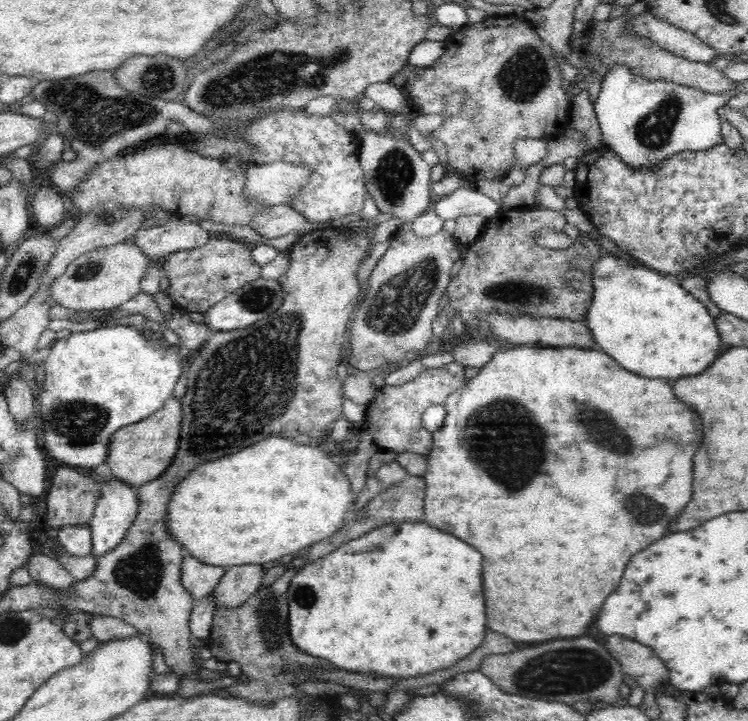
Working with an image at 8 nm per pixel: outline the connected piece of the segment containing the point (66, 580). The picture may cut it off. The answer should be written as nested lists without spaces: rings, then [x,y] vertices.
[[[33,553],[28,558],[27,569],[34,582],[45,584],[52,590],[59,590],[59,592],[66,592],[72,588],[74,579],[68,573],[66,568],[57,558],[50,555],[40,553]]]

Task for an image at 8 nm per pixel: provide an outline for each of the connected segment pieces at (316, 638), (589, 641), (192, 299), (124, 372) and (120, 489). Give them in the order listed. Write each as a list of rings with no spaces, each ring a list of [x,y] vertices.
[[[425,521],[420,522],[390,522],[381,528],[358,536],[354,542],[342,544],[330,556],[322,556],[314,562],[306,563],[299,568],[292,578],[288,589],[289,600],[289,635],[292,642],[306,654],[327,660],[335,668],[341,668],[351,673],[376,674],[377,676],[393,676],[397,680],[414,678],[420,674],[432,674],[444,670],[458,660],[472,654],[480,648],[486,636],[486,608],[484,608],[484,590],[482,590],[482,554],[462,540],[450,536],[447,532],[430,527]]]
[[[590,636],[554,640],[508,654],[490,654],[482,660],[479,670],[504,693],[567,705],[586,700],[602,700],[614,704],[621,698],[620,686],[626,675],[618,660],[608,652],[606,645]]]
[[[213,235],[200,248],[172,253],[163,268],[165,276],[170,279],[166,293],[176,308],[182,312],[200,312],[203,315],[214,304],[262,277],[261,267],[253,260],[252,247],[245,246],[241,240],[223,235]]]
[[[128,325],[72,333],[65,339],[56,340],[43,368],[44,390],[40,396],[37,394],[36,403],[42,422],[39,430],[41,444],[63,466],[75,467],[86,473],[106,460],[109,440],[116,430],[140,422],[164,406],[164,402],[173,396],[174,386],[184,372],[177,348],[167,346],[144,329]]]
[[[111,475],[111,481],[100,486],[100,500],[96,504],[94,518],[91,520],[93,555],[96,559],[104,554],[112,552],[126,537],[128,529],[134,524],[138,512],[138,499],[136,492],[130,484],[124,484],[121,480]]]

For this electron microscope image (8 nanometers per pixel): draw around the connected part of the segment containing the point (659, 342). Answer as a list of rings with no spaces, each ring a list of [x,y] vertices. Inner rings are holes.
[[[604,251],[604,256],[592,266],[593,299],[586,321],[597,348],[610,355],[622,368],[648,378],[674,381],[700,374],[718,356],[721,338],[716,321],[706,306],[682,288],[678,280],[669,280],[640,261],[627,260],[620,254]]]

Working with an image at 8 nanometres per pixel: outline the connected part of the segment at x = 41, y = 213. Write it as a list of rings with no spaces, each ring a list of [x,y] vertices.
[[[53,186],[42,187],[32,199],[32,214],[38,226],[49,230],[56,228],[67,218],[64,216],[67,201],[65,194],[59,189]]]

